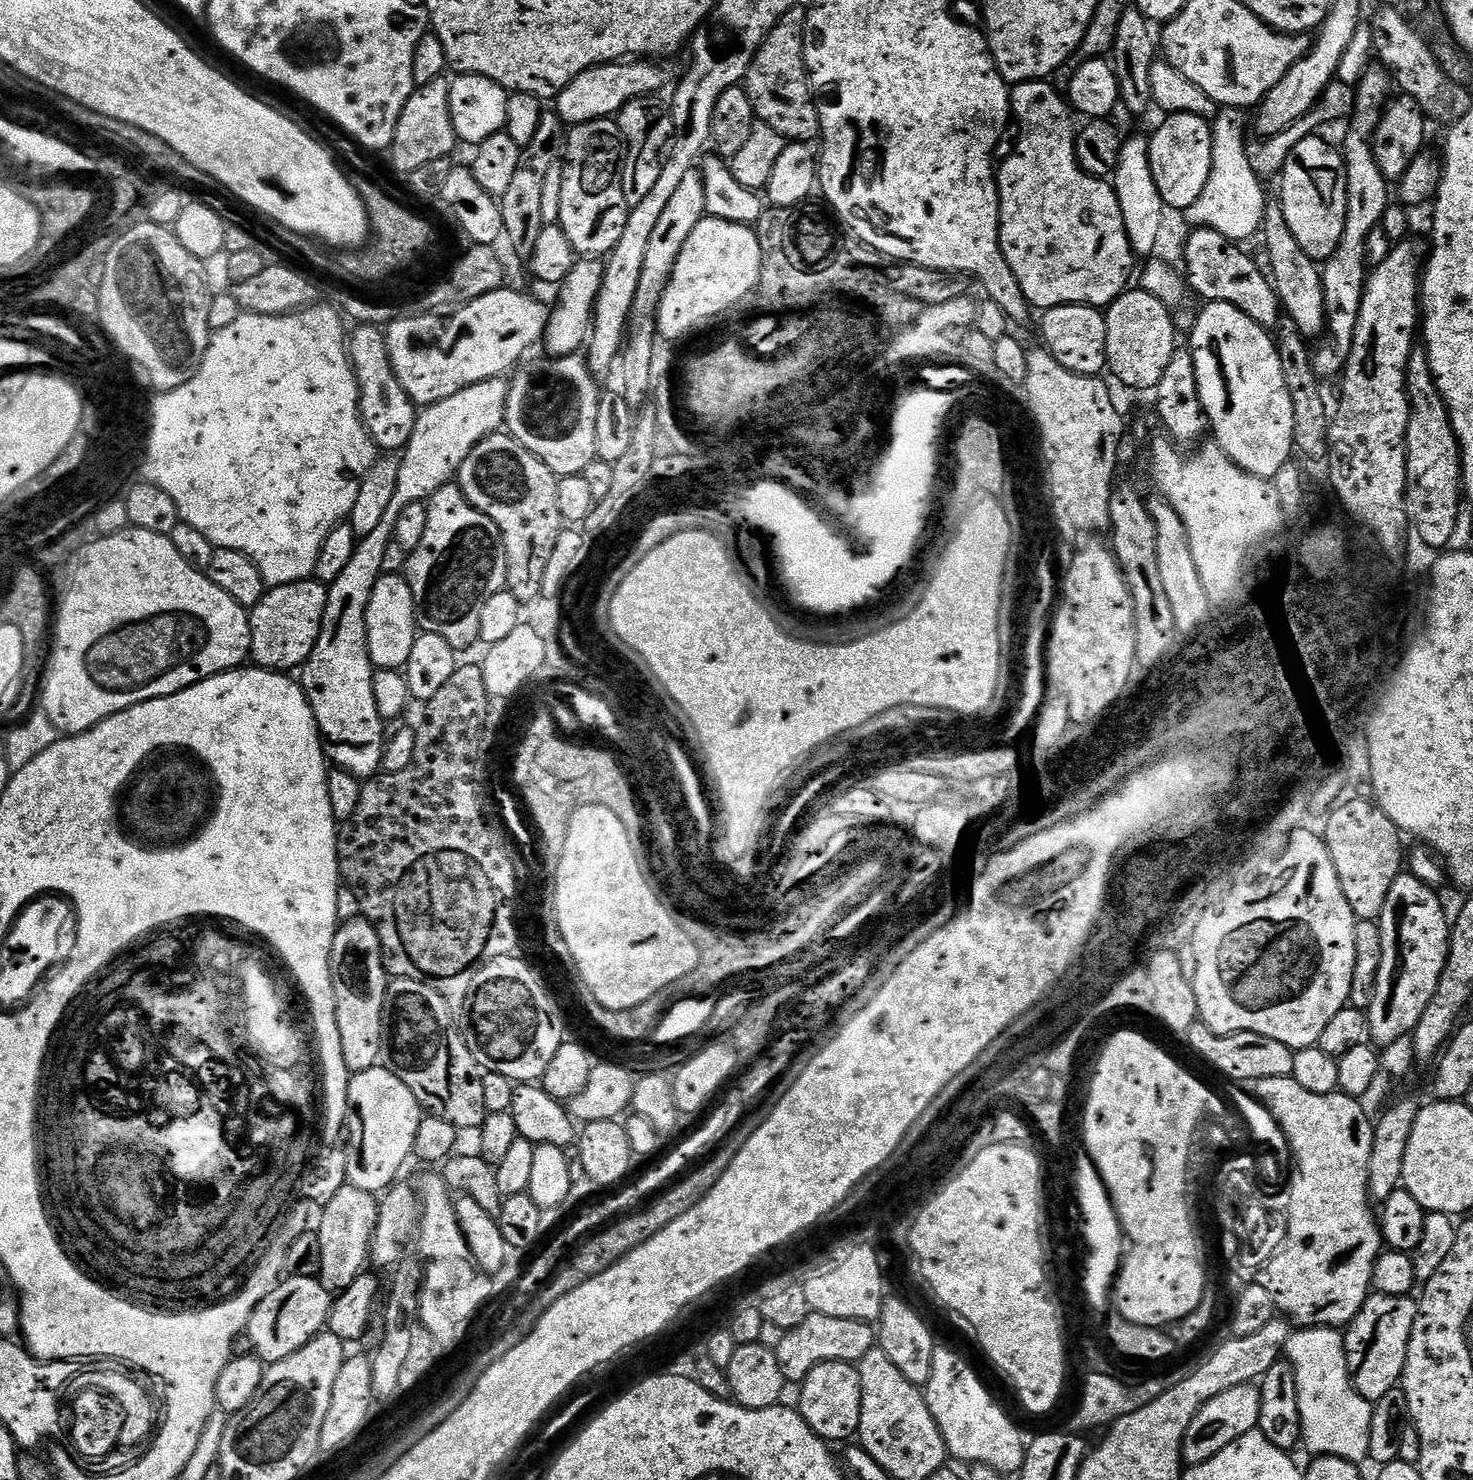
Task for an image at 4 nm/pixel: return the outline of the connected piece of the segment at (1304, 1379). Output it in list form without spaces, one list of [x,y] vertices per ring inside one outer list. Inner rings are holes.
[[[1301,1328],[1293,1331],[1284,1347],[1284,1356],[1292,1364],[1297,1382],[1303,1447],[1308,1447],[1313,1457],[1337,1456],[1353,1462],[1367,1461],[1372,1404],[1366,1398],[1362,1398],[1362,1394],[1358,1394],[1358,1390],[1352,1384],[1352,1376],[1348,1373],[1348,1355],[1344,1349],[1344,1332],[1338,1328]]]

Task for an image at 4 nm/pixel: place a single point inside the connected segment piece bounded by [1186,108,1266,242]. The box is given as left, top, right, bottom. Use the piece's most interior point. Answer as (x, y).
(1233, 203)

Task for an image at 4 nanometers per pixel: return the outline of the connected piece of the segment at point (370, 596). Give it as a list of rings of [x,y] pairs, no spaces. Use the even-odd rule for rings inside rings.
[[[503,377],[488,379],[486,382],[467,387],[466,390],[460,390],[457,394],[442,399],[441,402],[427,405],[417,415],[414,432],[400,458],[398,486],[389,505],[386,506],[382,522],[378,522],[378,526],[370,534],[359,537],[354,558],[346,562],[346,570],[342,570],[342,574],[338,574],[338,578],[334,578],[334,582],[328,585],[328,601],[326,614],[322,618],[322,630],[318,634],[318,642],[310,658],[299,673],[301,676],[298,676],[298,680],[303,687],[304,697],[312,707],[319,735],[324,739],[325,757],[341,772],[349,772],[357,778],[371,778],[381,771],[384,762],[386,721],[378,714],[378,704],[374,702],[372,681],[374,665],[368,649],[368,610],[374,603],[376,585],[382,580],[383,554],[394,540],[398,517],[406,510],[407,505],[423,503],[439,488],[451,483],[457,477],[461,464],[469,456],[470,450],[503,427],[508,385]]]

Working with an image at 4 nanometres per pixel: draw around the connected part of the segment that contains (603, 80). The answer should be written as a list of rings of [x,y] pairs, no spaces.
[[[617,62],[597,64],[574,78],[555,97],[554,111],[568,126],[615,117],[632,100],[652,98],[664,84],[664,72],[656,62]]]

